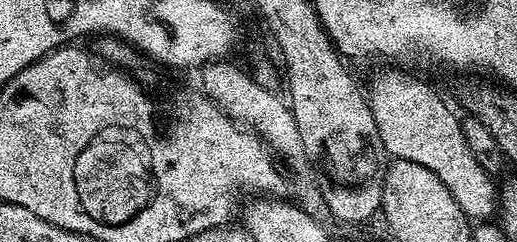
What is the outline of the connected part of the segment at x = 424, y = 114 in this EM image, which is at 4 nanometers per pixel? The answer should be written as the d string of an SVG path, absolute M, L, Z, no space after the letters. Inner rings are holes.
M388 69L384 71L372 83L368 104L374 113L374 125L378 125L378 137L380 146L385 156L402 161L414 161L414 165L426 165L446 189L450 189L450 197L458 201L458 209L467 215L472 221L488 221L497 214L498 211L498 187L493 176L488 174L486 169L478 163L477 157L470 151L463 136L461 127L461 116L456 116L448 108L448 103L431 87L428 83L423 83L420 79L414 79L407 70Z

